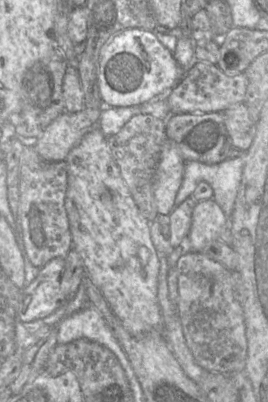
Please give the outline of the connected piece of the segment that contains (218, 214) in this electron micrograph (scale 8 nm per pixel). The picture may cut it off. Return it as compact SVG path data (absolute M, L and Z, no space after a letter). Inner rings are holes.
M213 199L198 201L192 213L191 228L185 243L186 250L202 253L219 239L227 227L229 217Z

